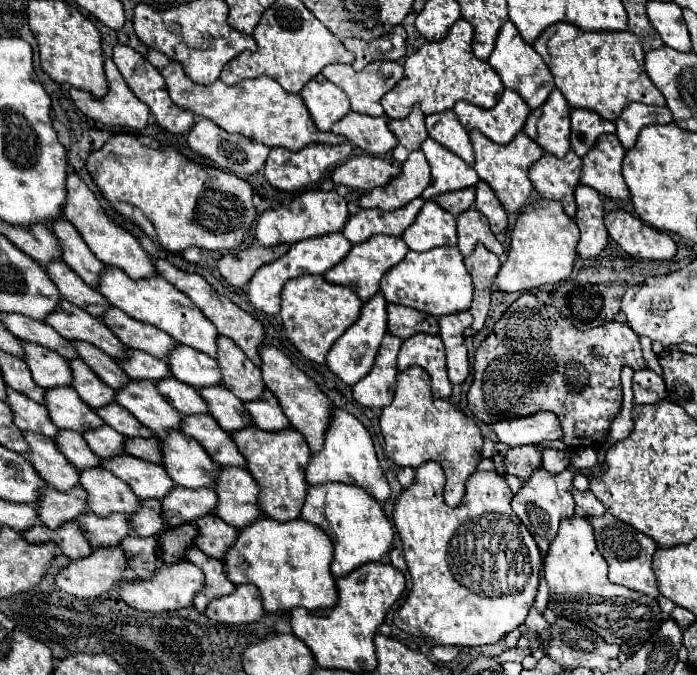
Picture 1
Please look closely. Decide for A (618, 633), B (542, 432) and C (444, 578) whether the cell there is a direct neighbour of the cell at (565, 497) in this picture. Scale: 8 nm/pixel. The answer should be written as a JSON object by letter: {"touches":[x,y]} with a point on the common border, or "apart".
{"A":{"touches":[556,532]},"B":"apart","C":{"touches":[526,526]}}

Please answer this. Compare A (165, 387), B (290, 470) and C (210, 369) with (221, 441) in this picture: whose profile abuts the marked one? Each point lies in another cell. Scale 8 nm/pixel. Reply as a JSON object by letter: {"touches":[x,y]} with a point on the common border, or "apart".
{"A":{"touches":[196,414]},"B":{"touches":[239,450]},"C":"apart"}

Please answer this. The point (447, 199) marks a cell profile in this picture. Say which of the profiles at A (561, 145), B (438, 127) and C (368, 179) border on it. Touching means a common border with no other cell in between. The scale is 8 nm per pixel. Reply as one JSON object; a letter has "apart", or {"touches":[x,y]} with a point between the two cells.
{"A":"apart","B":"apart","C":"apart"}

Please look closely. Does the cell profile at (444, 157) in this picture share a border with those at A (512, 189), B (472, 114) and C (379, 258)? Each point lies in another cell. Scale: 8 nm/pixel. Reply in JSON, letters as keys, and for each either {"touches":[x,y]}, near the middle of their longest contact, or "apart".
{"A":{"touches":[476,172]},"B":"apart","C":"apart"}

